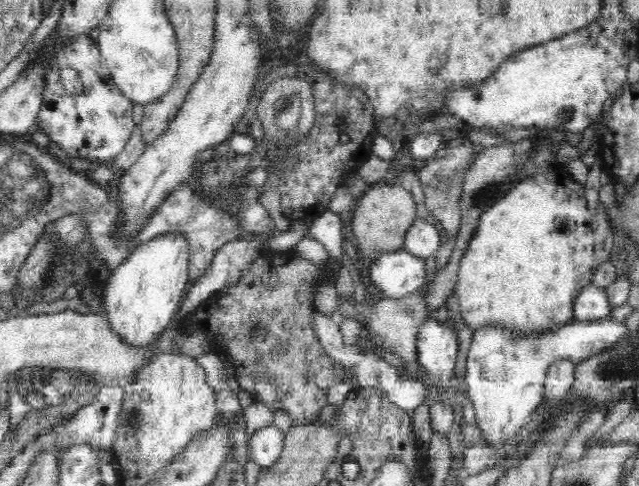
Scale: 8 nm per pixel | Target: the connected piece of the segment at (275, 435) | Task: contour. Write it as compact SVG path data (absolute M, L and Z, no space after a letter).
M273 424L255 430L247 439L251 461L262 468L271 467L281 455L284 437L285 434Z

